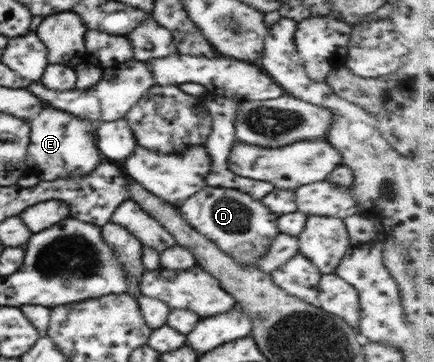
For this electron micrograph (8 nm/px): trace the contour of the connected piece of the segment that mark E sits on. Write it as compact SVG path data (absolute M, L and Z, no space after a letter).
M49 106L29 120L31 127L30 143L27 149L26 164L30 172L42 181L62 179L62 177L84 177L92 173L100 163L100 151L96 145L96 132L100 121L80 119L72 113Z

